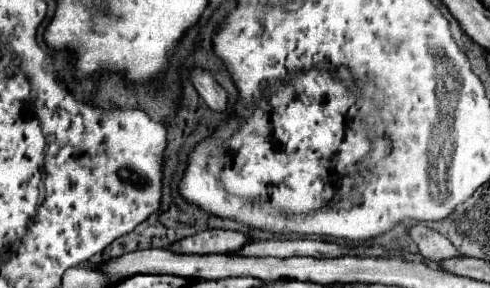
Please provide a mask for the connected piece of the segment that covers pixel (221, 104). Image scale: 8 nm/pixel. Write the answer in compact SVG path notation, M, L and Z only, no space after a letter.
M191 70L191 80L203 102L215 112L227 112L227 92L205 70Z

